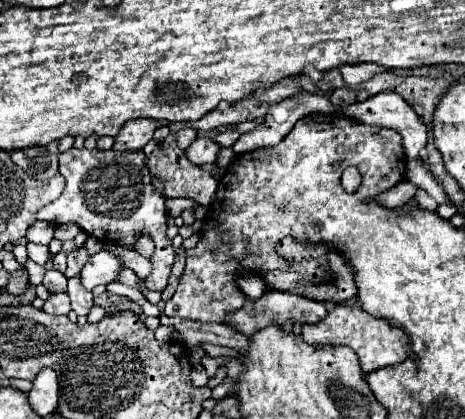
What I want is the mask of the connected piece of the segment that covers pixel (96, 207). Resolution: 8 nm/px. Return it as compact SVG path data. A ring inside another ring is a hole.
M70 149L60 155L60 175L66 179L62 195L38 211L38 219L52 225L76 223L88 235L100 241L114 241L130 245L136 233L154 237L155 251L146 287L150 291L164 291L174 263L172 239L167 237L167 212L164 197L150 183L150 171L144 163L144 151L100 151L100 149Z

